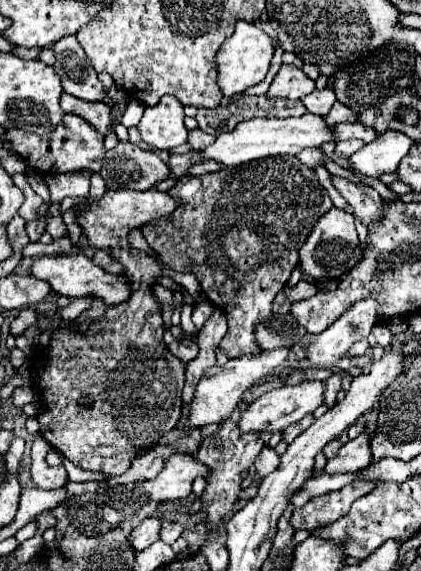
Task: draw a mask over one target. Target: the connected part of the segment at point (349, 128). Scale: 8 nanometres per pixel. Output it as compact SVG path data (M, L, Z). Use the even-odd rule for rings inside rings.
M338 123L338 125L334 125L334 137L336 137L336 141L362 139L362 141L370 143L376 139L376 133L370 127L360 125L360 123Z

